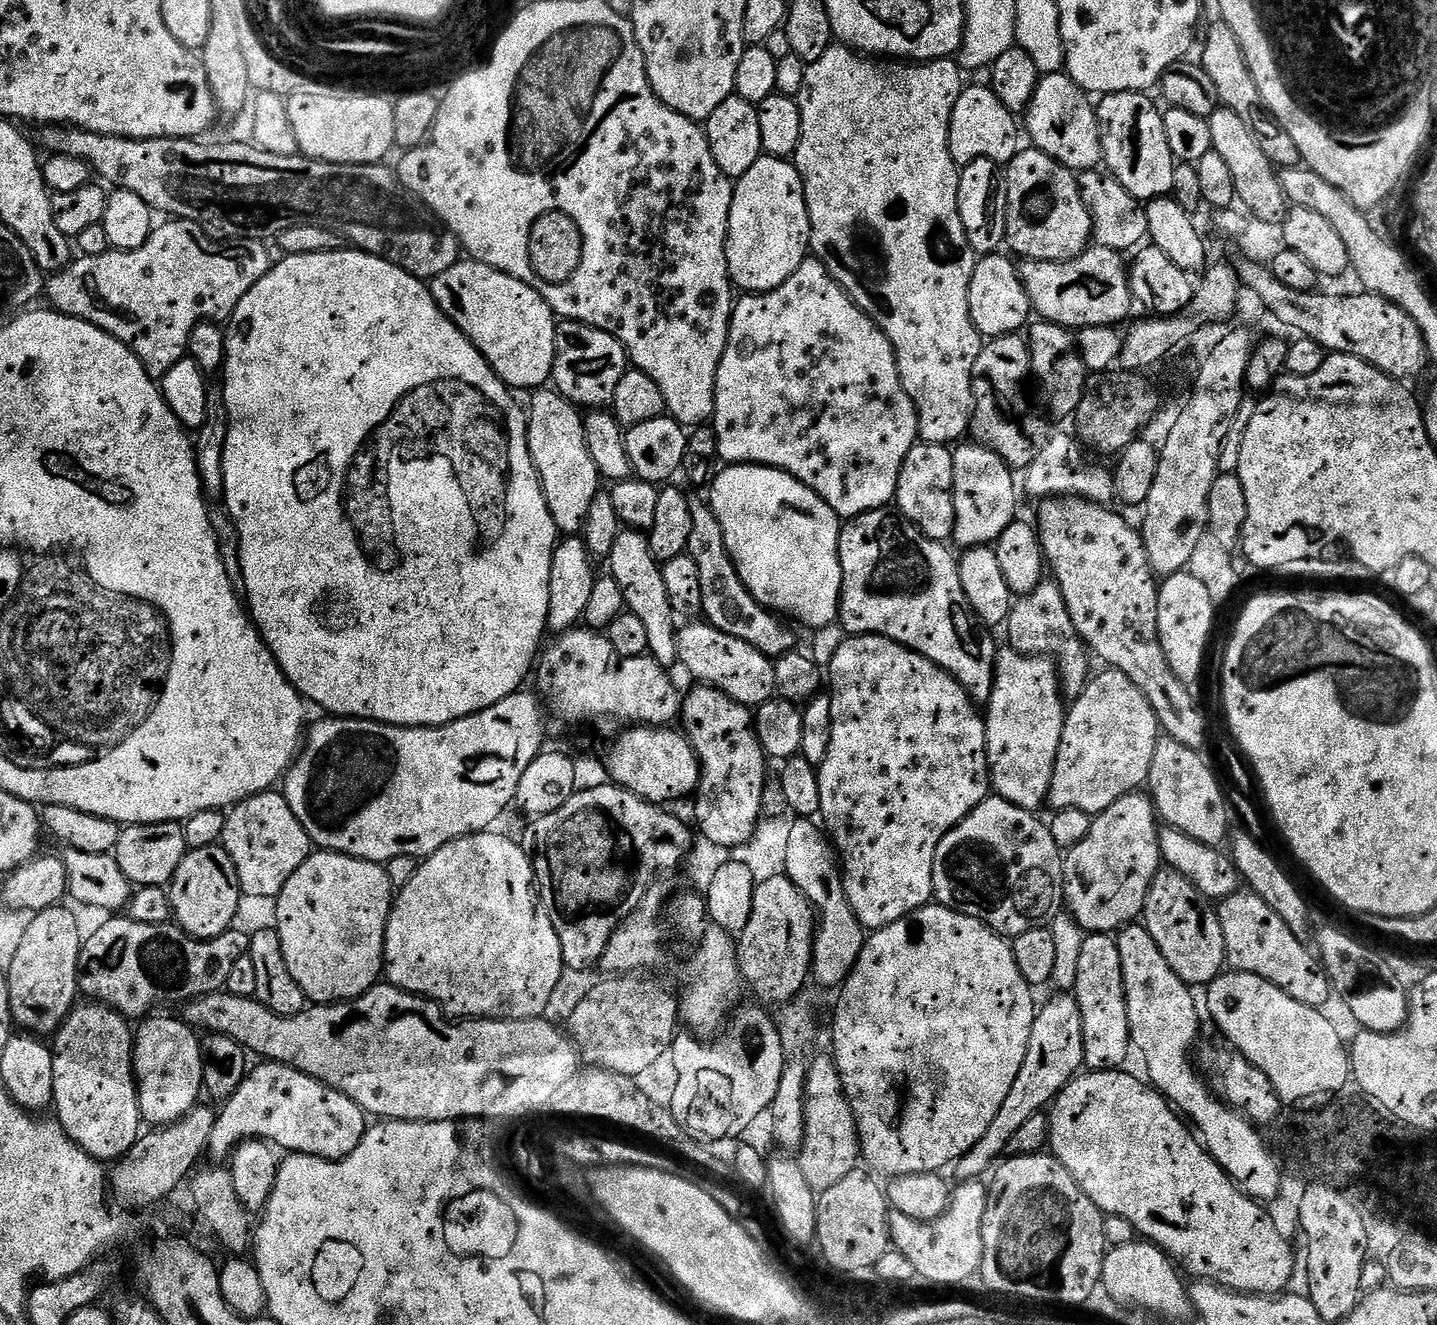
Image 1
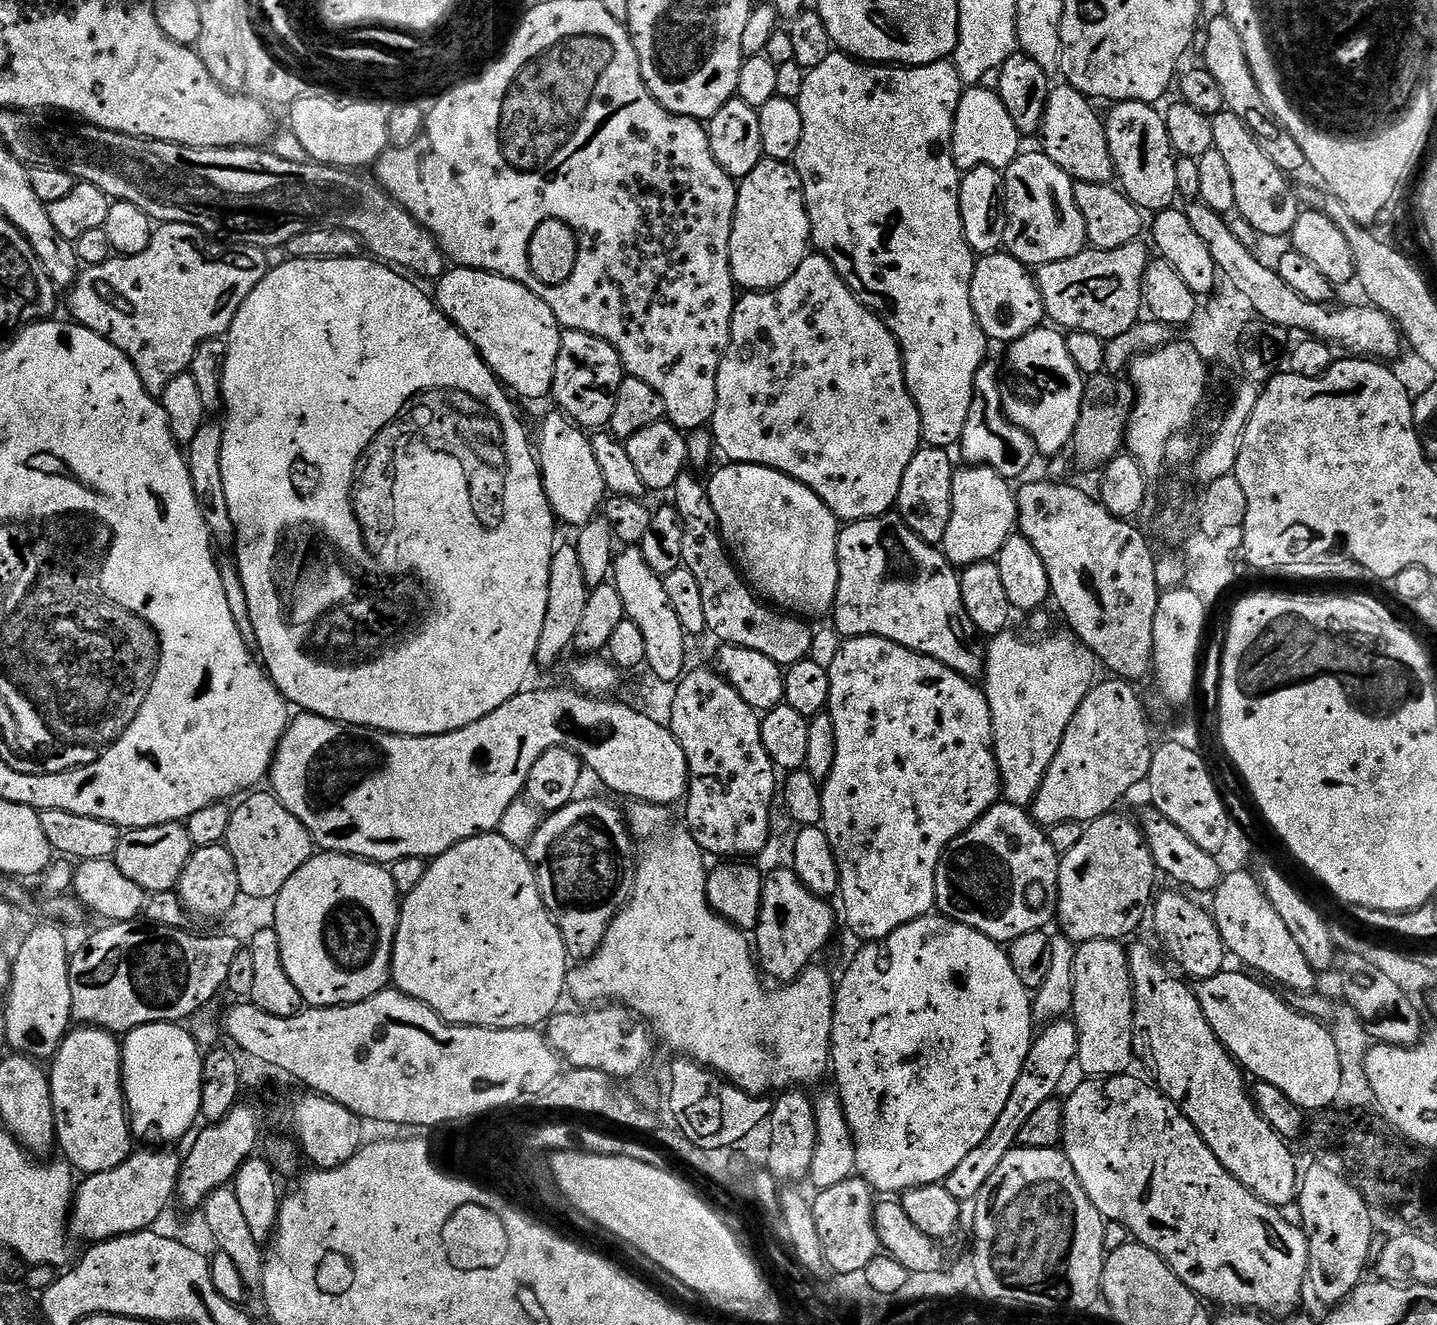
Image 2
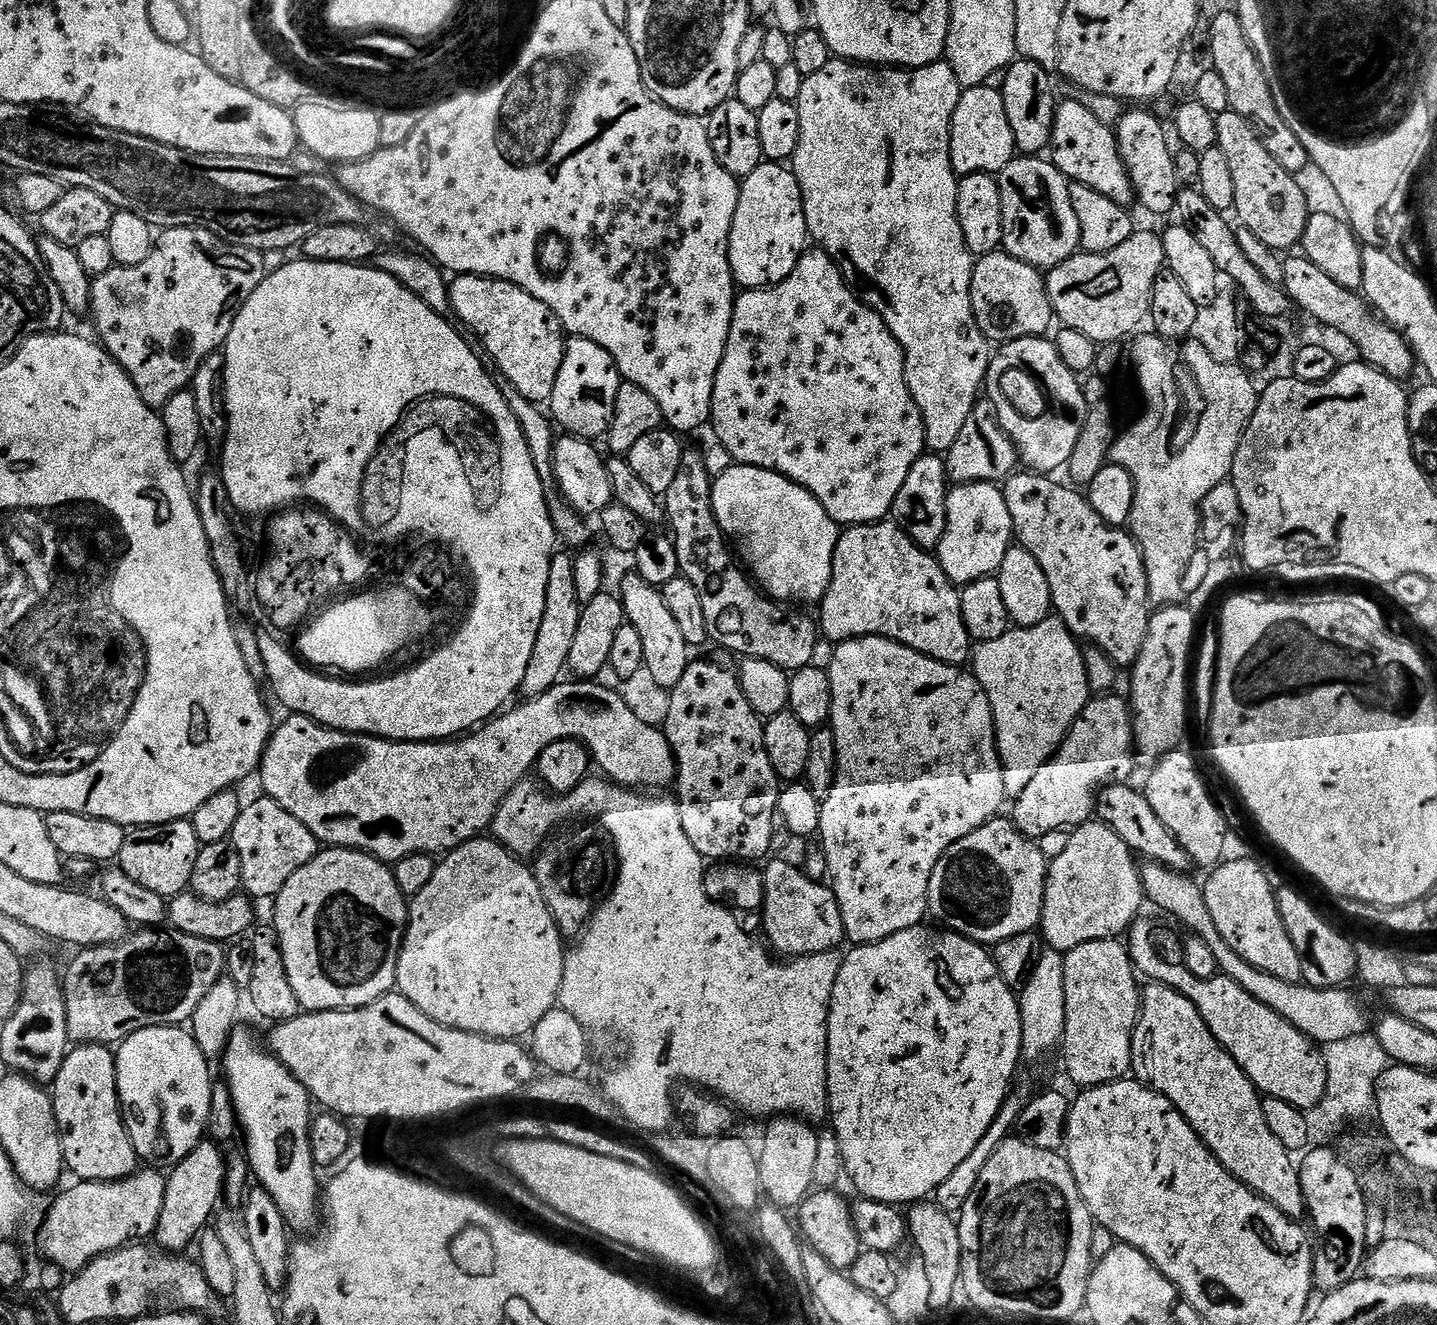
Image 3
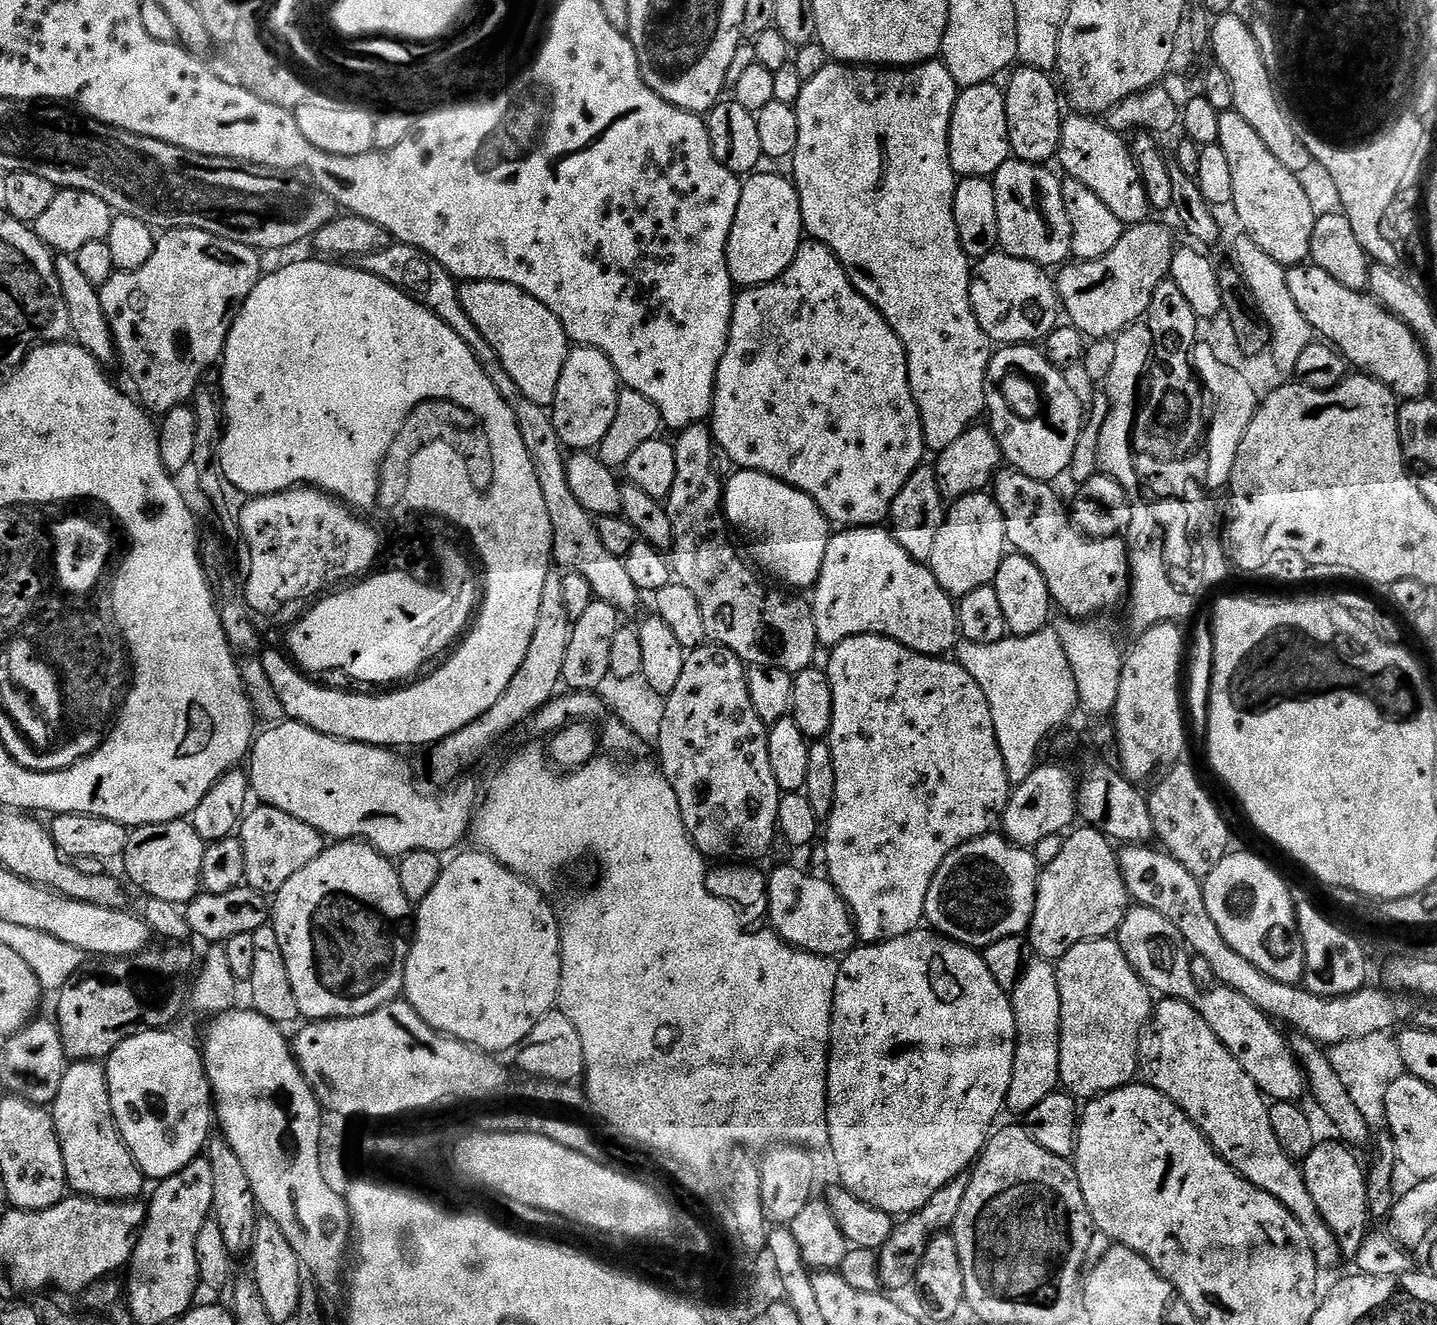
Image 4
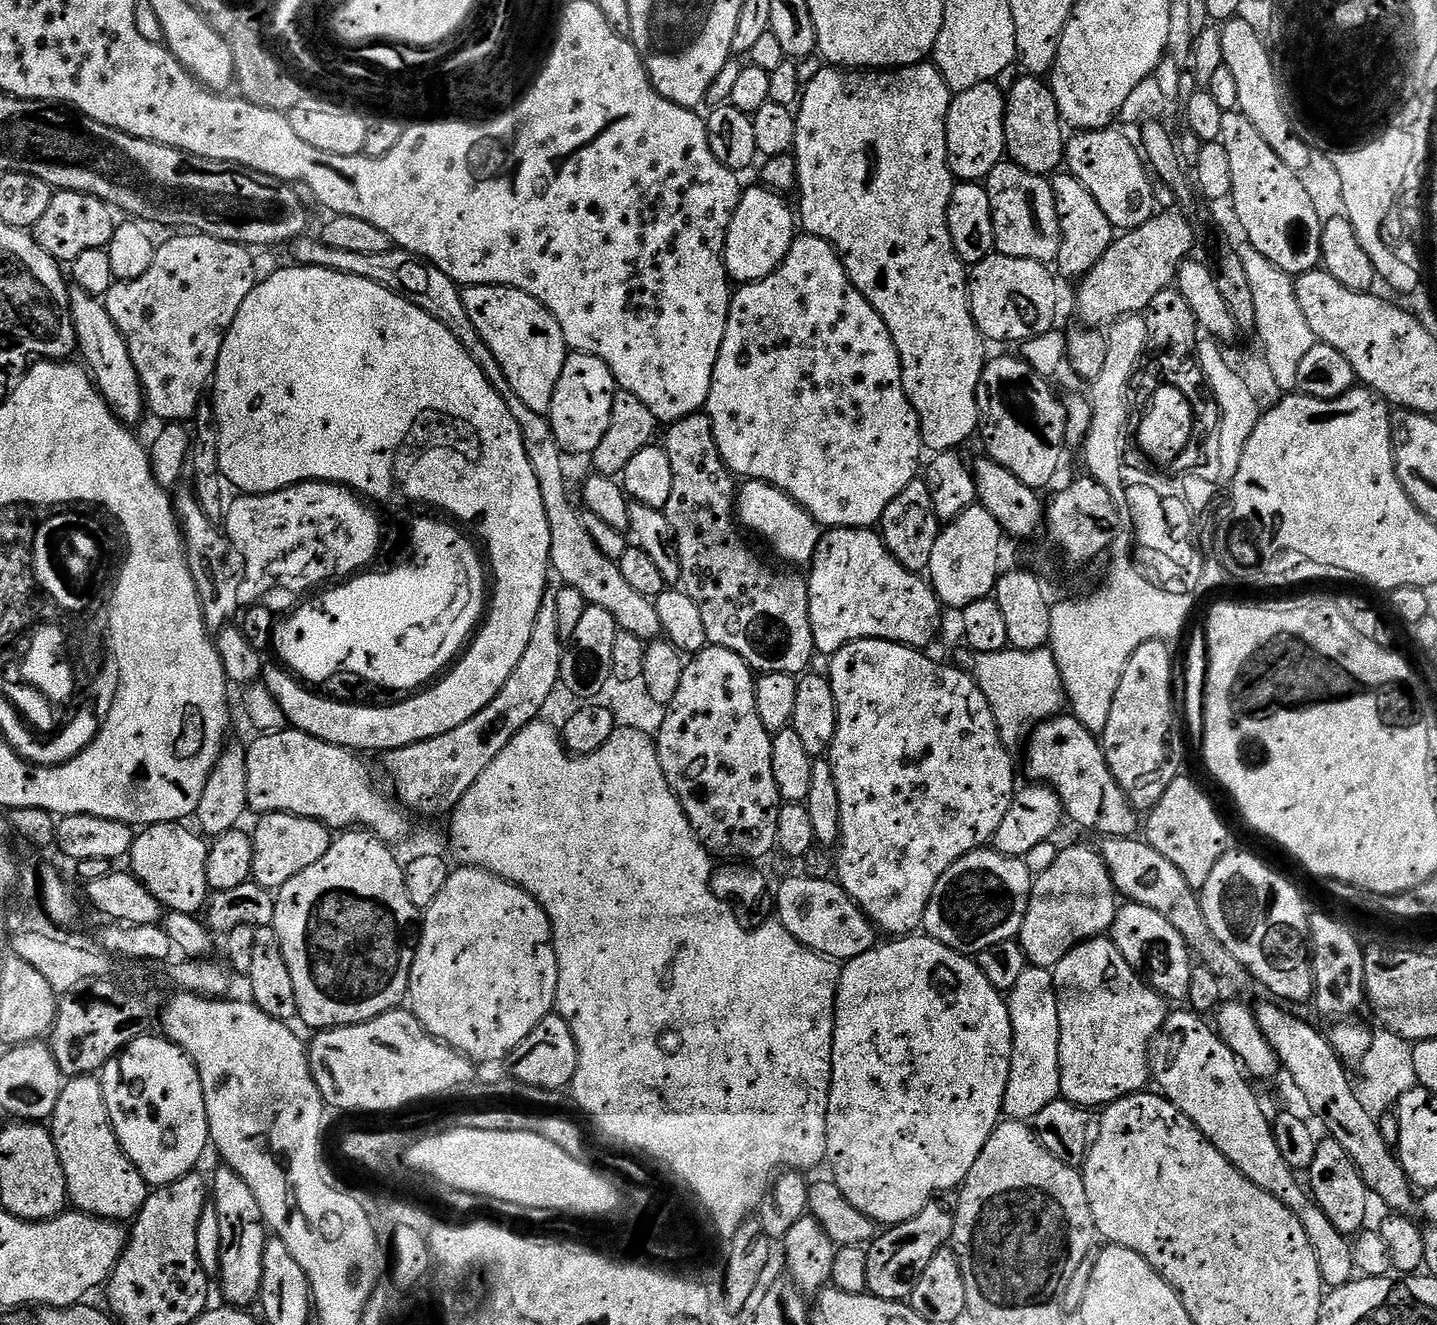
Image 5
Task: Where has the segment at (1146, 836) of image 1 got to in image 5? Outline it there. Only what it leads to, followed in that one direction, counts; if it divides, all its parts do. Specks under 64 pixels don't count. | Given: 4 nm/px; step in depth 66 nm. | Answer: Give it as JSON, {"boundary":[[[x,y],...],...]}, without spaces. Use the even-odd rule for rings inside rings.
{"boundary":[[[1084,844],[1061,847],[1054,866],[1032,881],[1030,902],[1018,937],[1029,965],[1051,970],[1074,945],[1103,937],[1112,927],[1117,907],[1118,893],[1099,855]]]}

